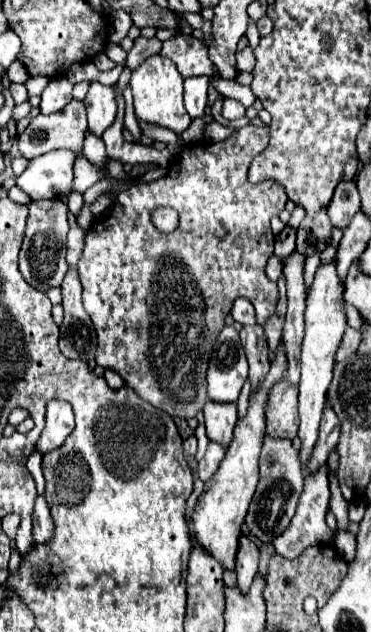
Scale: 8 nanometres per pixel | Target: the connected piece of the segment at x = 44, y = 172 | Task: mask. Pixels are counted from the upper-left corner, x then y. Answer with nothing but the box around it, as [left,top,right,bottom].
[17,150,77,200]

